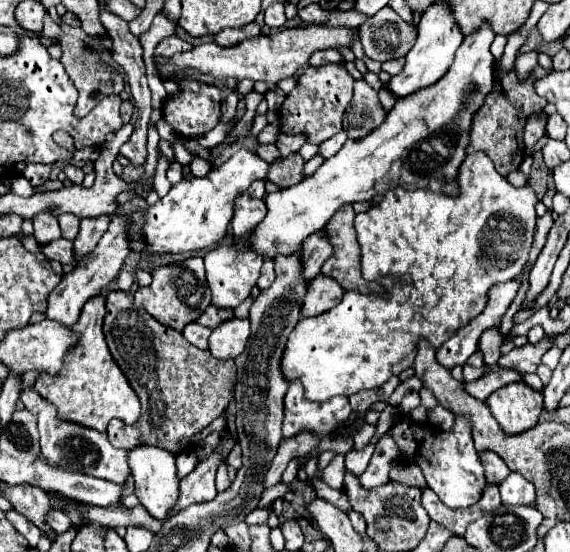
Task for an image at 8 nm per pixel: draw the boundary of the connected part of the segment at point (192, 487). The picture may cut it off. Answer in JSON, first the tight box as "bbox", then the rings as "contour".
{"bbox":[166,437,234,519],"contour":[[[230,437],[226,443],[220,443],[216,447],[216,451],[200,461],[196,465],[196,469],[186,475],[180,483],[180,495],[178,495],[178,503],[174,505],[174,511],[170,511],[170,515],[166,515],[166,519],[170,519],[172,515],[176,515],[178,511],[182,511],[184,507],[192,505],[192,503],[202,503],[202,501],[210,501],[216,497],[216,487],[214,487],[214,475],[216,475],[216,469],[218,469],[218,463],[220,463],[220,457],[228,455],[230,449],[234,447],[234,439]]]}

